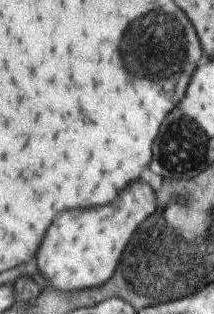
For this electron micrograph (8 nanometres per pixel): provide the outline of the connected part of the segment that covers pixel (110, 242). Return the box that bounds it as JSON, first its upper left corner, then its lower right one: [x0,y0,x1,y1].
[37,181,157,294]

